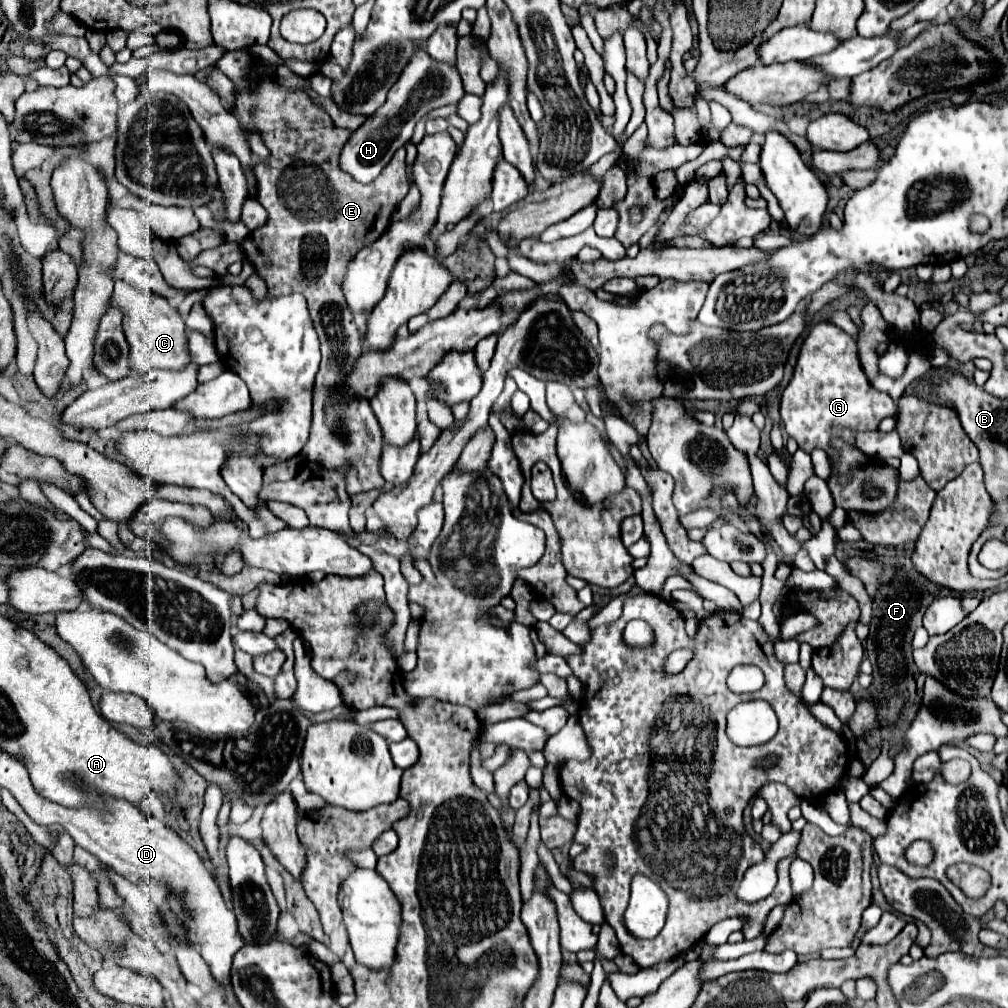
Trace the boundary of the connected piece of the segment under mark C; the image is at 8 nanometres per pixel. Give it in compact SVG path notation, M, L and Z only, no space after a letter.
M114 277L114 293L110 297L110 305L122 311L122 329L130 345L130 363L136 373L146 373L150 369L178 371L190 363L186 351L184 321L176 309L170 309L166 297L152 291L140 291Z

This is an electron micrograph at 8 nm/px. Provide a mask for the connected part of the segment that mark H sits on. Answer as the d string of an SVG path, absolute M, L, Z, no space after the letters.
M414 47L414 55L400 73L394 87L390 89L386 105L382 105L378 113L370 115L368 121L362 127L358 127L344 145L340 153L340 167L360 183L374 181L374 177L378 177L384 165L388 165L394 151L412 137L412 129L422 115L436 107L460 103L462 97L464 89L458 69L450 63L434 61L424 47Z

